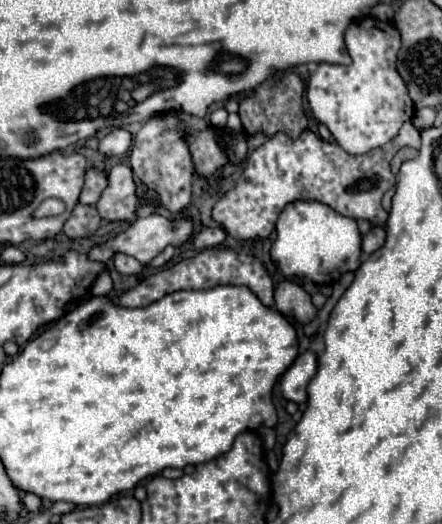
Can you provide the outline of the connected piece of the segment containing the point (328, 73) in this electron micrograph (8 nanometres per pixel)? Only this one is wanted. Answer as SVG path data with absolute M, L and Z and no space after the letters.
M374 18L364 20L366 22L352 22L344 34L352 64L318 64L306 88L314 118L326 124L336 142L350 154L366 154L372 148L384 146L414 112L406 84L402 84L396 70L396 54L400 48L398 30Z

